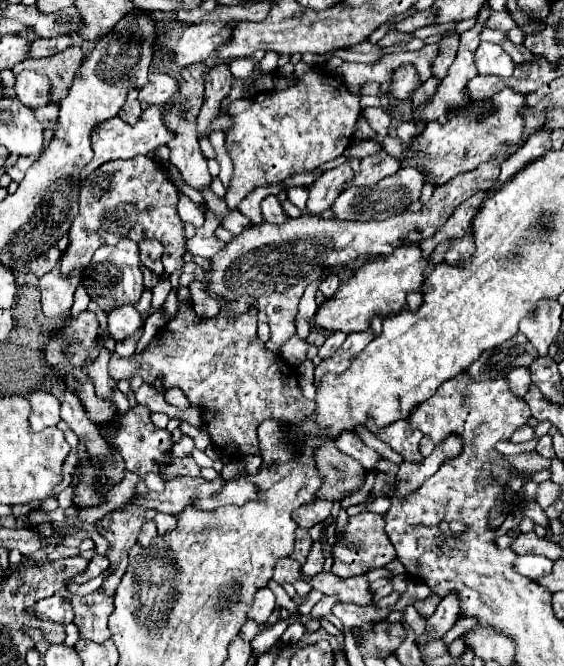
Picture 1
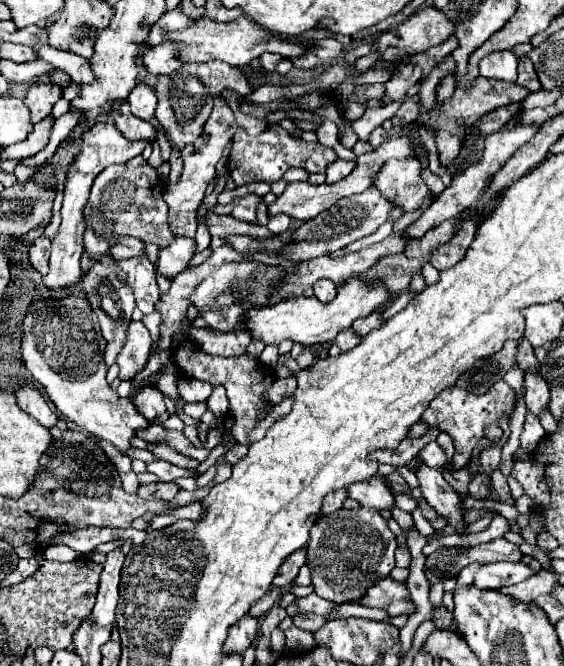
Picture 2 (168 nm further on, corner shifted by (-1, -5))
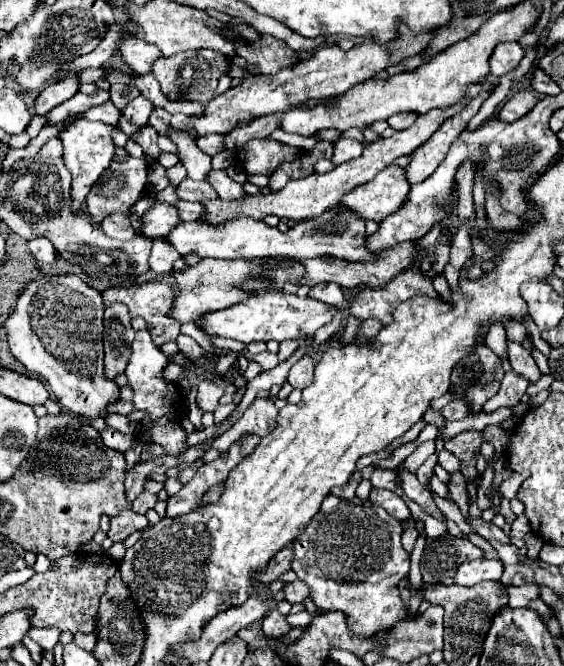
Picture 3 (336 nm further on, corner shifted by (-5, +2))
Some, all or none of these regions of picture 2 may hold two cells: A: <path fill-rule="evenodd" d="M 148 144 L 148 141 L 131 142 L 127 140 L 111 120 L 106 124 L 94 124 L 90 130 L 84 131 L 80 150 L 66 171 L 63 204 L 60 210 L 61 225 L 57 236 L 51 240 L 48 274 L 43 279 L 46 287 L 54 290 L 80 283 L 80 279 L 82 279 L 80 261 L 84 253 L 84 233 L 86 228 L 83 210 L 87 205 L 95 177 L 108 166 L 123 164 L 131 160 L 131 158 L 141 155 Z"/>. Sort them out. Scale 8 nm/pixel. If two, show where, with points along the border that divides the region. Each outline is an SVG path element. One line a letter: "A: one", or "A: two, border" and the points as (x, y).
A: one

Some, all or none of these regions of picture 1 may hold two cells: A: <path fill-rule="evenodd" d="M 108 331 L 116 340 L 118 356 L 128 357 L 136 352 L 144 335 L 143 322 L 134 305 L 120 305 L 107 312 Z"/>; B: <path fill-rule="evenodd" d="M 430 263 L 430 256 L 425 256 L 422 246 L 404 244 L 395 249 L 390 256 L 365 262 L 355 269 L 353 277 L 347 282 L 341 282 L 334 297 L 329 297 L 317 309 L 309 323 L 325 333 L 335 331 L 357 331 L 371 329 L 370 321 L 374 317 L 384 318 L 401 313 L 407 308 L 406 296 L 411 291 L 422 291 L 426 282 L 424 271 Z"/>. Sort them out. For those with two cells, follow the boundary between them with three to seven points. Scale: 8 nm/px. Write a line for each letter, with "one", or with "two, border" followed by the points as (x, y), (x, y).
A: two, border (142, 327), (132, 335), (116, 341)
B: one

